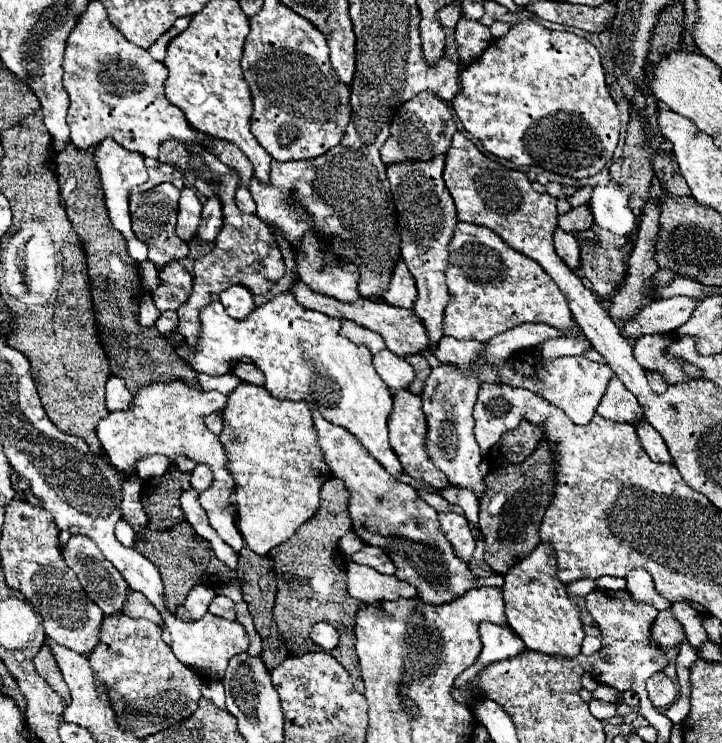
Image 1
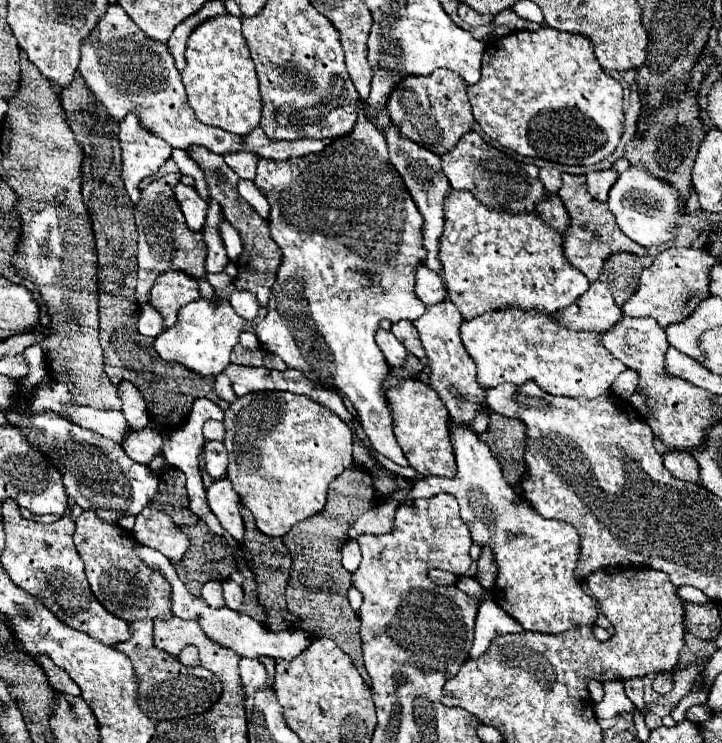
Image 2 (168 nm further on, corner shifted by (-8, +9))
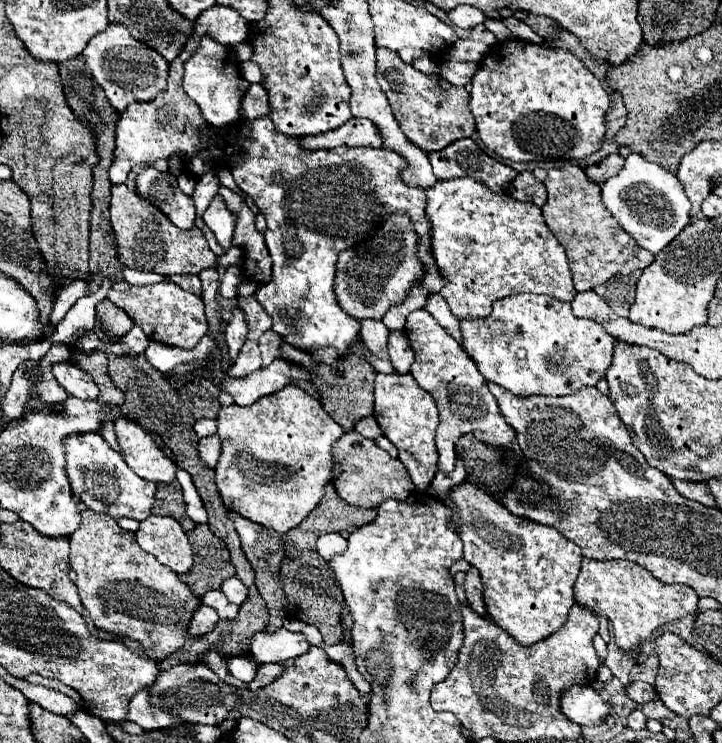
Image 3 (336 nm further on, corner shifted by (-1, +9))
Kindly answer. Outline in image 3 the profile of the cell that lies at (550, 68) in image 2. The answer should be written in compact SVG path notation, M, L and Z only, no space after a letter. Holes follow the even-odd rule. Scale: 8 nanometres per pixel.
M505 39L491 47L471 79L469 109L481 141L513 161L585 159L603 145L609 93L569 49Z

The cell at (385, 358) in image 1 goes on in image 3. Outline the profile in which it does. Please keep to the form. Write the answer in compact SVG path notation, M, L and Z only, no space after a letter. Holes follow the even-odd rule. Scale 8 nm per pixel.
M371 319L361 321L361 341L375 357L385 361L389 361L387 335L389 335L389 329L381 321L371 321Z

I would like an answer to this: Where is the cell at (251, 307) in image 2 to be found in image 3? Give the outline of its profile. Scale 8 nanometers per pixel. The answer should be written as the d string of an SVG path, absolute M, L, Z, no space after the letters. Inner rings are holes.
M233 307L231 309L231 321L225 325L225 337L227 337L227 345L229 345L231 363L237 359L239 349L243 347L247 333L249 333L249 327L247 327L245 313L241 311L241 307Z

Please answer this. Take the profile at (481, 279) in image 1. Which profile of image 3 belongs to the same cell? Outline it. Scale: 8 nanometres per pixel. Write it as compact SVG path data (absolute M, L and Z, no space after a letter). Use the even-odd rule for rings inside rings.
M469 177L437 181L427 191L427 221L431 229L431 255L437 261L439 273L445 277L445 285L439 295L447 301L451 313L457 319L487 317L491 305L513 293L547 293L559 301L571 303L575 287L571 283L571 271L565 249L549 231L543 221L541 209L533 203L521 203L509 195L493 195L483 183Z

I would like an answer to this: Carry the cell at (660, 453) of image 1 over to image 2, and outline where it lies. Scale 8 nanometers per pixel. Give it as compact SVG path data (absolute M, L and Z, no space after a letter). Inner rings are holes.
M666 451L666 453L664 453L664 465L668 467L668 471L670 471L676 479L702 485L702 483L700 483L700 465L696 463L696 459L694 459L690 453L684 453L684 451L670 453L670 451Z

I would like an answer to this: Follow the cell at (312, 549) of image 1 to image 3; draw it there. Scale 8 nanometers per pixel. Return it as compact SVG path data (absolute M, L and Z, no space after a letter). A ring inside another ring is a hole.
M327 483L321 503L295 529L283 535L285 559L281 563L281 583L289 603L289 613L293 619L299 619L307 625L315 625L321 631L325 645L335 645L343 639L343 629L339 619L343 607L343 595L329 563L317 553L317 539L325 533L341 533L351 525L361 527L369 523L369 519L375 519L375 509L361 509L343 503L343 499L335 495L333 483Z

